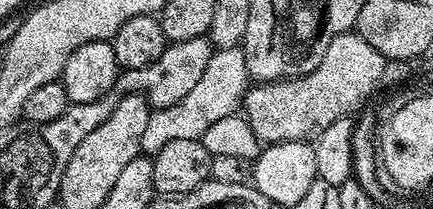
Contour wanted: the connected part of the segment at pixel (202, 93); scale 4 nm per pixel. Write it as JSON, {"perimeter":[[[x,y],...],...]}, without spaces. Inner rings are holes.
{"perimeter":[[[241,48],[220,49],[210,56],[208,67],[204,67],[204,75],[200,75],[196,87],[180,99],[180,103],[172,103],[172,107],[154,109],[148,119],[148,127],[144,130],[142,153],[153,155],[176,139],[200,139],[212,123],[219,122],[225,116],[239,112],[243,104],[246,90],[252,78],[246,66],[246,57]]]}

